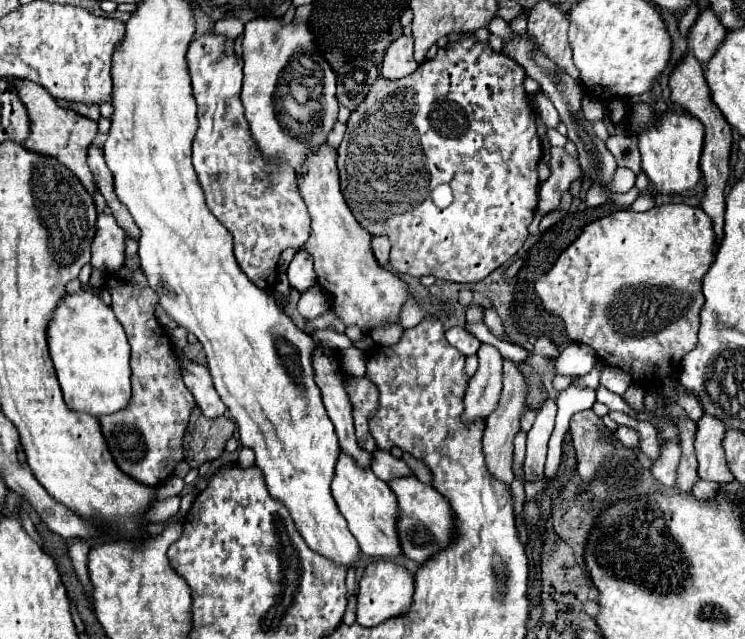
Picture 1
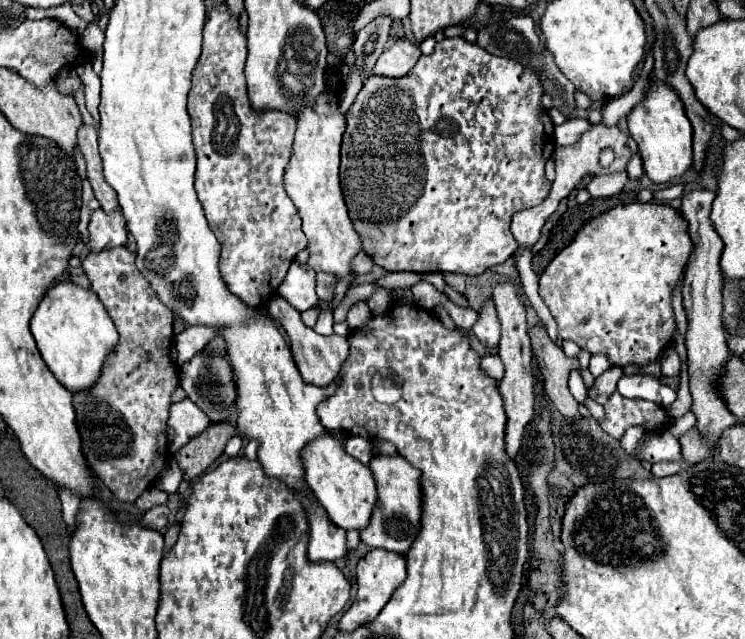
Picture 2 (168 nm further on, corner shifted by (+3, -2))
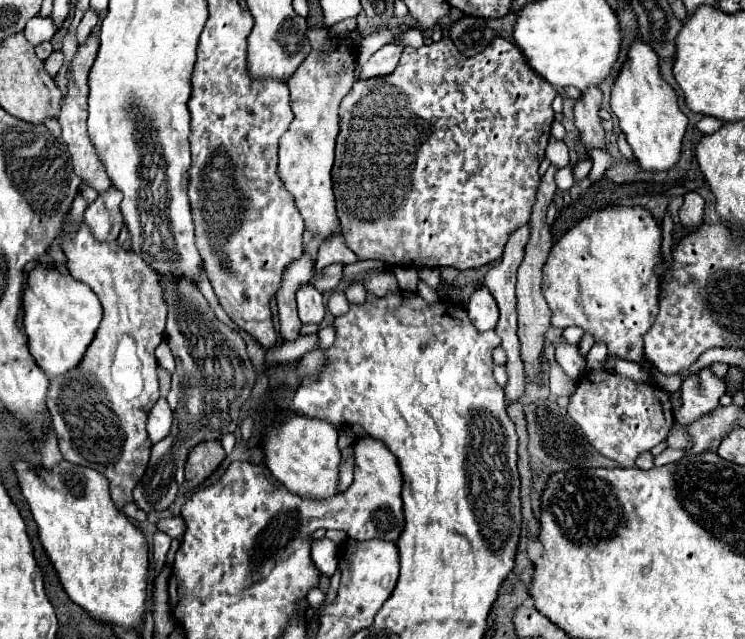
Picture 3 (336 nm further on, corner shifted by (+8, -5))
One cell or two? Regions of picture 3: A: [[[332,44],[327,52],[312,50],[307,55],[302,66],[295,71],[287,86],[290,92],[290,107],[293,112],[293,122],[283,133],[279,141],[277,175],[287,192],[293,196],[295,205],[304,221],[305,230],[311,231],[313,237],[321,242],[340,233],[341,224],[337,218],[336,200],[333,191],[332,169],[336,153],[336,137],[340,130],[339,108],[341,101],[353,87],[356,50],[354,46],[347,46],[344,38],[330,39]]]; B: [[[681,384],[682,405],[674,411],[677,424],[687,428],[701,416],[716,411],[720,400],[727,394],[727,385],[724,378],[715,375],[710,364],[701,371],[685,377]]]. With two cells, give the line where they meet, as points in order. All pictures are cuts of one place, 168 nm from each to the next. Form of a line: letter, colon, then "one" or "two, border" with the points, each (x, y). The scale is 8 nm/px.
A: one
B: one

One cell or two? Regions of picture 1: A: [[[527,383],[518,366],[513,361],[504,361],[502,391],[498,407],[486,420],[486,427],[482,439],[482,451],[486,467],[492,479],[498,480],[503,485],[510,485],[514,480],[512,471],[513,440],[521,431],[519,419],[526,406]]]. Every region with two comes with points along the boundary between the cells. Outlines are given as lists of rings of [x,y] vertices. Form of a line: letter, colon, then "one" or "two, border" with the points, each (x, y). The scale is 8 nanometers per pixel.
A: one

